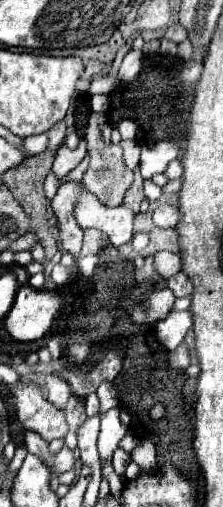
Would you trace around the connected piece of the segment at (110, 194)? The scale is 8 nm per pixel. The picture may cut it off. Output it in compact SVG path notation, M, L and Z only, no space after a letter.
M90 114L84 138L90 152L90 168L82 180L84 186L104 206L120 206L124 194L132 184L132 170L128 170L122 160L122 148L118 144L102 142L96 114Z

